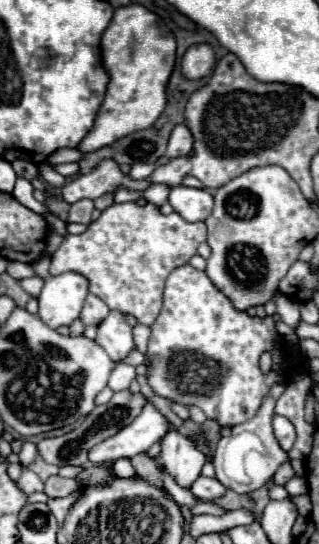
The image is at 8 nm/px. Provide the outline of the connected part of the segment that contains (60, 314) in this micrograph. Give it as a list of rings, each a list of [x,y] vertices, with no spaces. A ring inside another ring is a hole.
[[[66,272],[48,276],[38,296],[38,316],[50,326],[70,326],[82,310],[88,294],[88,280],[82,274]]]

